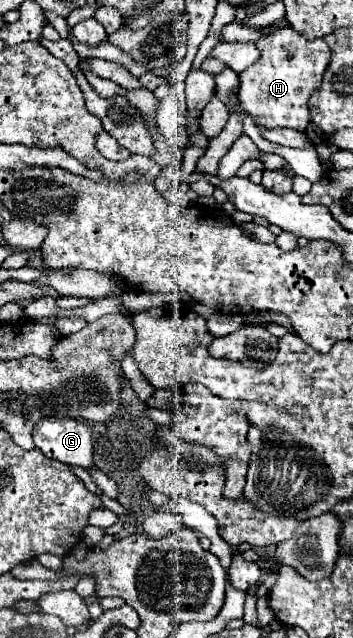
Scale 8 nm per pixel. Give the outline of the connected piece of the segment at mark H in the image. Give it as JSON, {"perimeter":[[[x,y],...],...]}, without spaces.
{"perimeter":[[[290,26],[260,38],[256,46],[260,50],[260,58],[252,66],[248,66],[248,70],[238,74],[240,106],[262,130],[292,128],[304,132],[310,124],[308,98],[318,90],[324,78],[324,70],[328,70],[332,50],[324,40],[308,42],[306,38],[300,38],[300,34],[296,34],[296,30],[292,30]]]}

